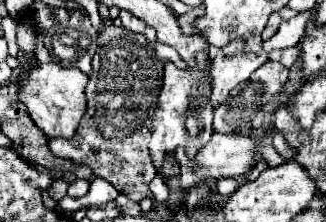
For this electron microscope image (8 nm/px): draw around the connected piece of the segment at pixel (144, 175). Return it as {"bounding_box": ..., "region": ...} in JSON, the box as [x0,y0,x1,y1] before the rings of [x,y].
{"bounding_box":[49,22,163,202],"region":[[[105,22],[97,46],[93,72],[85,88],[87,114],[73,138],[49,140],[49,148],[55,156],[89,166],[97,178],[113,184],[119,194],[141,202],[145,196],[151,196],[149,182],[157,176],[149,156],[149,124],[161,90],[163,62],[155,56],[155,50],[147,44],[143,34],[115,28],[113,22]]]}

